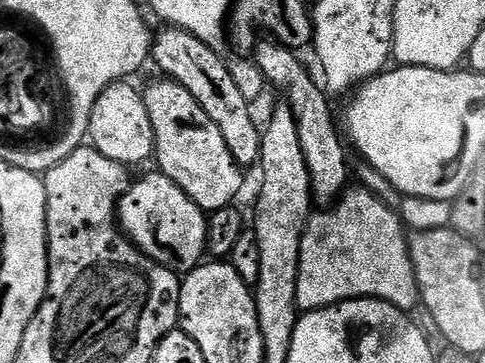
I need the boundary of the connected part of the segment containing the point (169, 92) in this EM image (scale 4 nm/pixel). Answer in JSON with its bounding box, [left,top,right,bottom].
[142,79,244,212]

